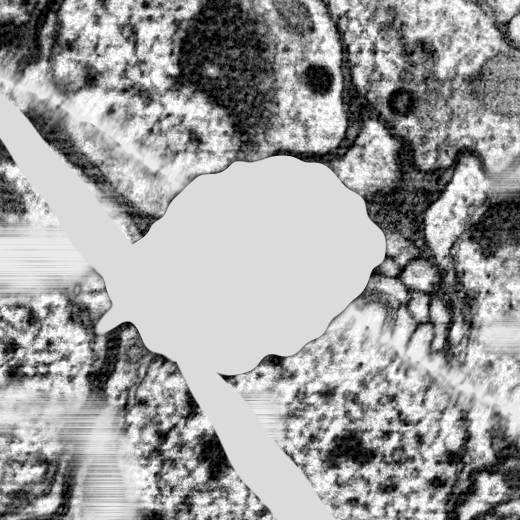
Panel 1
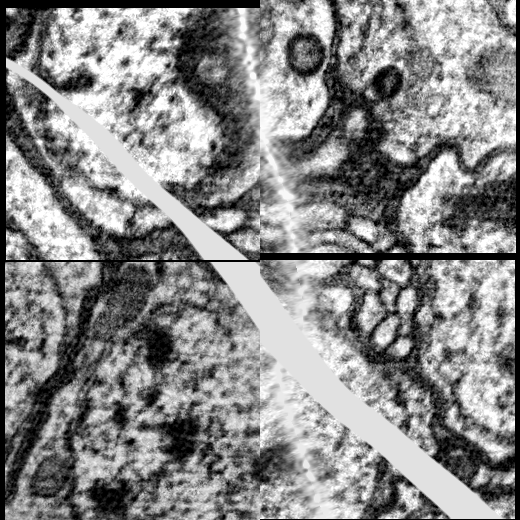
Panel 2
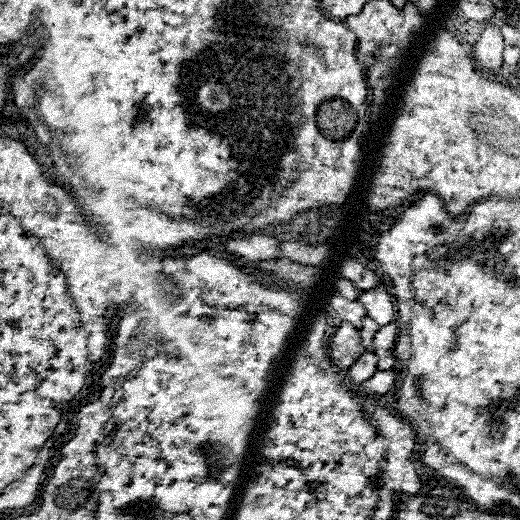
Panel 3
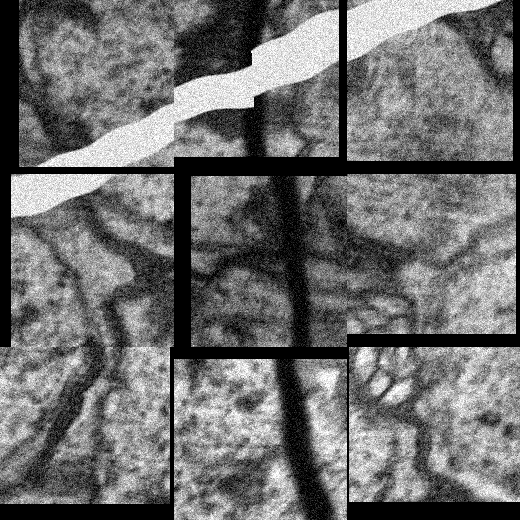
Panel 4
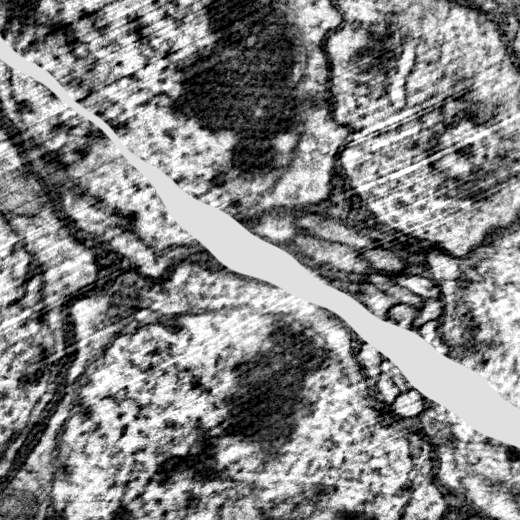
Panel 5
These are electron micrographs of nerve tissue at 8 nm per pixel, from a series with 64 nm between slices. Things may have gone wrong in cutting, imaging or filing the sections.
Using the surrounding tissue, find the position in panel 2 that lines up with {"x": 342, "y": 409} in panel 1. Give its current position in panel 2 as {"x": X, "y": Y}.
{"x": 269, "y": 422}

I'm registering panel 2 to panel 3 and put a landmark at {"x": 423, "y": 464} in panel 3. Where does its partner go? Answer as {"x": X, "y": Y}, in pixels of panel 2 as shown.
{"x": 443, "y": 427}

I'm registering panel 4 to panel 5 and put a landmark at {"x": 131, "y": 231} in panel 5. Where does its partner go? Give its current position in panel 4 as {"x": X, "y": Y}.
{"x": 168, "y": 235}

